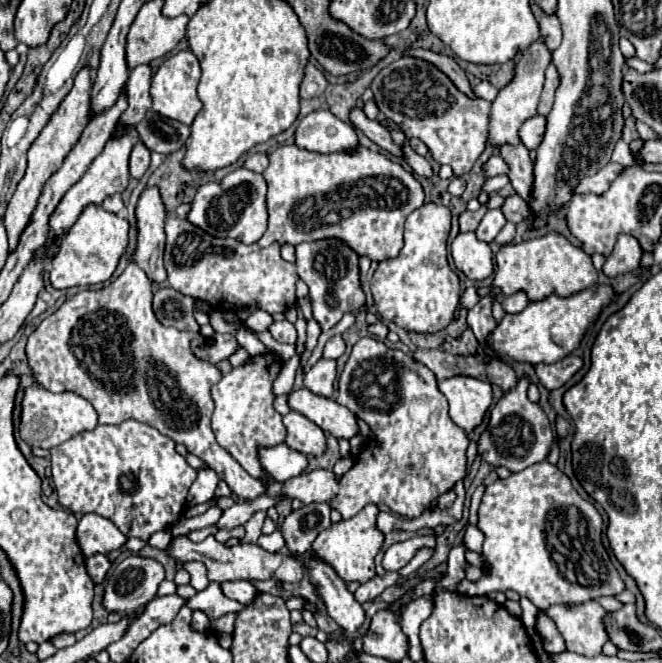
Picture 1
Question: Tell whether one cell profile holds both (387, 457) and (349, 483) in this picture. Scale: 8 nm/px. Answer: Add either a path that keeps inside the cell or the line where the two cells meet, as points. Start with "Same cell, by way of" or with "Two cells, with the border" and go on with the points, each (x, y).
Same cell, by way of (370, 469)

